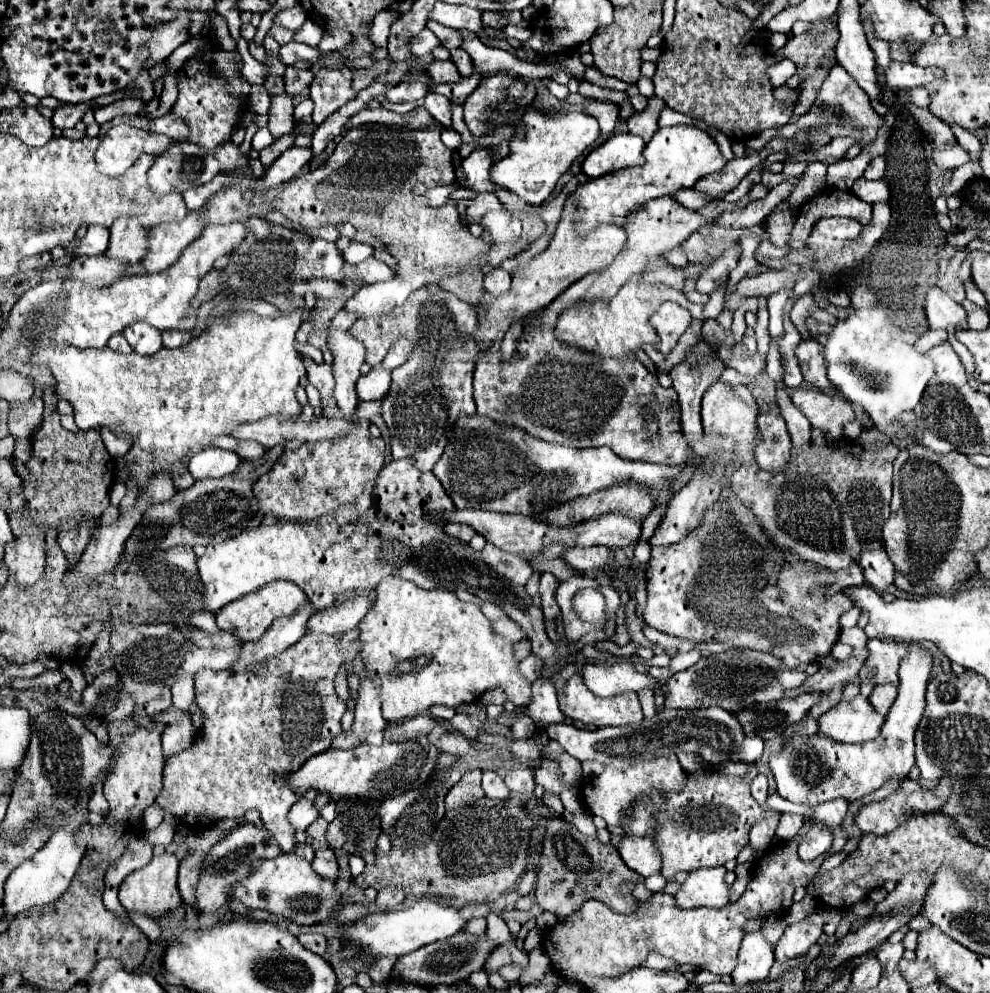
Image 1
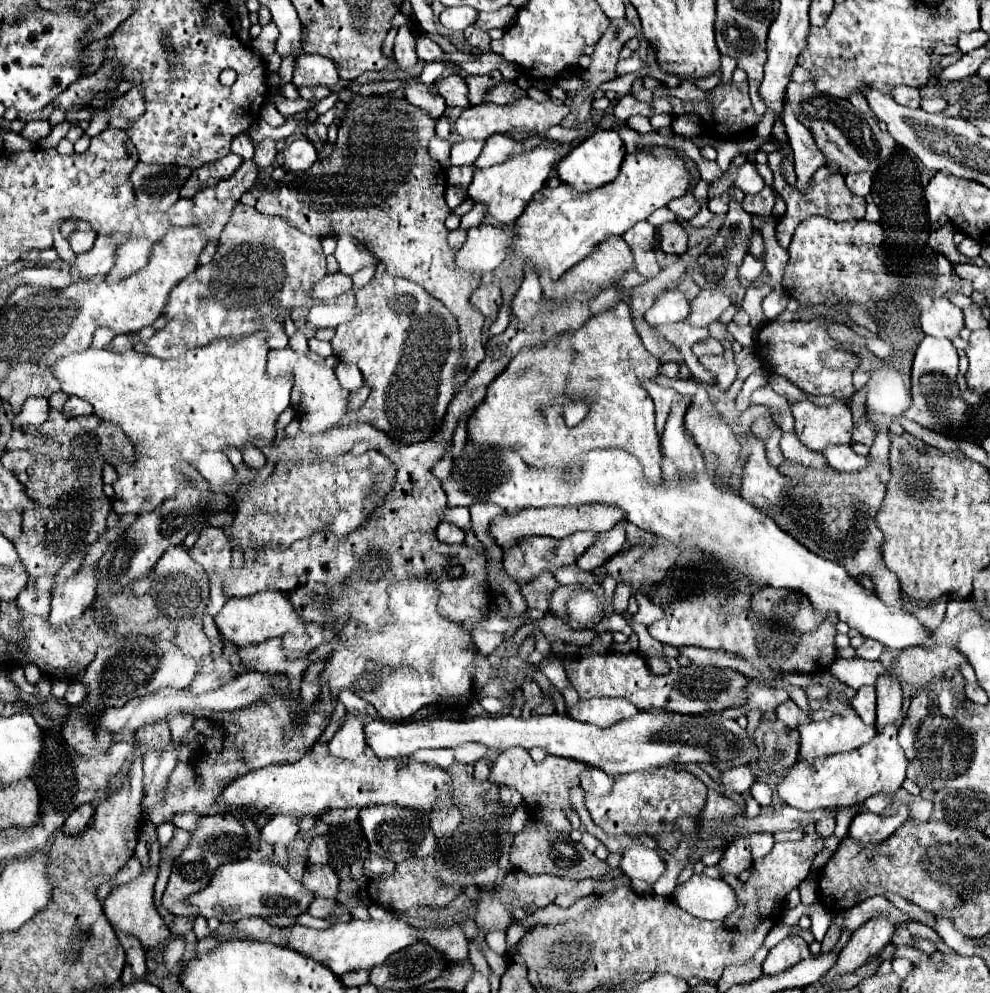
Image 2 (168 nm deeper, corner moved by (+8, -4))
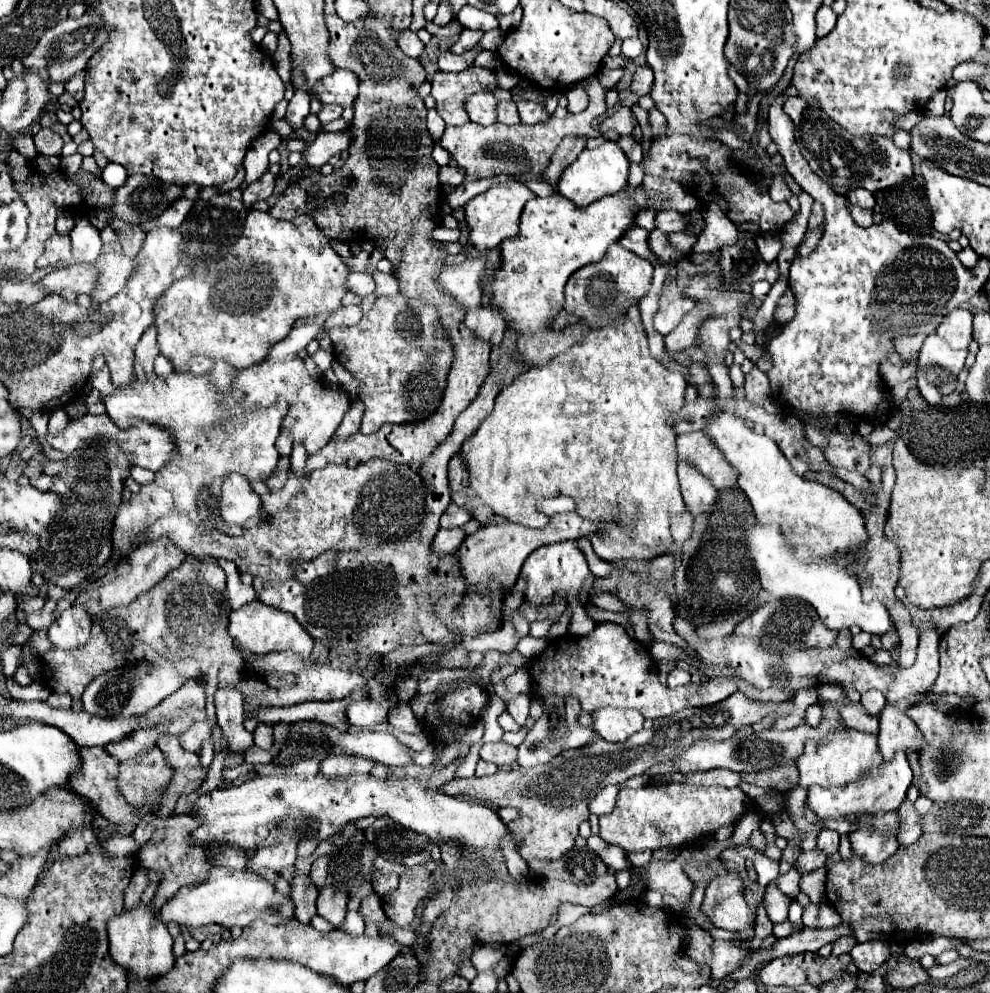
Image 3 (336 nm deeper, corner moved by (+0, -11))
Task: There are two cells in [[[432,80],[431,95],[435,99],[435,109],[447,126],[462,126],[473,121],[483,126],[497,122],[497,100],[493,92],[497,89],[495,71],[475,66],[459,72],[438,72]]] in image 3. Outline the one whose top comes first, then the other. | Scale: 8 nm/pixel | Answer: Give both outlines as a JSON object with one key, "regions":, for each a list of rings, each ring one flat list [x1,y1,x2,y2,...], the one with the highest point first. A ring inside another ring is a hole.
{"regions":[[[469,66,468,69,459,72,438,72,433,78,431,95,436,101,435,109,439,111,447,126,462,126,469,121,465,109,469,95,483,90,494,92,497,89,495,71,475,66]],[[490,90,477,91,469,95,465,102,469,121,483,126,497,122,496,104,496,97]]]}

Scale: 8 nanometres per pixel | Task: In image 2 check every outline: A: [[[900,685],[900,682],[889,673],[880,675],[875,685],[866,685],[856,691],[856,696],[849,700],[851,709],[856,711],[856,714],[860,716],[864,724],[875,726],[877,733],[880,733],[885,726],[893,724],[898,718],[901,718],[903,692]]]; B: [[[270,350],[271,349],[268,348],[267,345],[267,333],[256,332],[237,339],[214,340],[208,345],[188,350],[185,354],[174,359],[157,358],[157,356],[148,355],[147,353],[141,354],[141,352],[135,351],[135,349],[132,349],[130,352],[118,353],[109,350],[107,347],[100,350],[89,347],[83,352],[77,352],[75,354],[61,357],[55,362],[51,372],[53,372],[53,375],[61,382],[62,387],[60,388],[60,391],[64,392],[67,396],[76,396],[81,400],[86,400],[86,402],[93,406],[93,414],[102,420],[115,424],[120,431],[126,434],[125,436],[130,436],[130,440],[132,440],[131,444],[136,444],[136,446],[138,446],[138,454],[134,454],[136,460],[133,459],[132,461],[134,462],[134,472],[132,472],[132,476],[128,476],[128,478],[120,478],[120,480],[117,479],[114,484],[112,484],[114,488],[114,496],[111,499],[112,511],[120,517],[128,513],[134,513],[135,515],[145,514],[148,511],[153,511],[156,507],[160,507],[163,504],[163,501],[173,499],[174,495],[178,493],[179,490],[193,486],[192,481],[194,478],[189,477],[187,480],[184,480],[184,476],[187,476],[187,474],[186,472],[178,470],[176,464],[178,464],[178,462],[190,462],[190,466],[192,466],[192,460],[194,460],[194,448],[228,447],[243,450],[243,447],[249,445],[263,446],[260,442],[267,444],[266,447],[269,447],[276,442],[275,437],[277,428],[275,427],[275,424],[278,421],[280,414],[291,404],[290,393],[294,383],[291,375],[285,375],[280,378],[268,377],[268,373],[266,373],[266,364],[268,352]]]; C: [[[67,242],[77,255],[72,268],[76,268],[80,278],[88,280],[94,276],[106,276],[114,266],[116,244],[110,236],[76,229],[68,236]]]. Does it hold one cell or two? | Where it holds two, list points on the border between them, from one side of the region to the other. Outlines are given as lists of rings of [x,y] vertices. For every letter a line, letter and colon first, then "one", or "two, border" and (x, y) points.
A: two, border (875, 685), (876, 705), (875, 725)
B: one
C: two, border (97, 235), (91, 246), (86, 251), (77, 255)

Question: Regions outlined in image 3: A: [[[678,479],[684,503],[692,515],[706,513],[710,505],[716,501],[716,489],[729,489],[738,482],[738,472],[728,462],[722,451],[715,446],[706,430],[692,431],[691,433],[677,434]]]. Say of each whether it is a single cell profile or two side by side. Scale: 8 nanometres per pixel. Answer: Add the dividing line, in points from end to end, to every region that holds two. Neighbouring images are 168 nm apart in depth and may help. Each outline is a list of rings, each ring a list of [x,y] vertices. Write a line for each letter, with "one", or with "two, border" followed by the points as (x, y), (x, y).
A: two, border (680, 459), (682, 458), (693, 464), (716, 488)

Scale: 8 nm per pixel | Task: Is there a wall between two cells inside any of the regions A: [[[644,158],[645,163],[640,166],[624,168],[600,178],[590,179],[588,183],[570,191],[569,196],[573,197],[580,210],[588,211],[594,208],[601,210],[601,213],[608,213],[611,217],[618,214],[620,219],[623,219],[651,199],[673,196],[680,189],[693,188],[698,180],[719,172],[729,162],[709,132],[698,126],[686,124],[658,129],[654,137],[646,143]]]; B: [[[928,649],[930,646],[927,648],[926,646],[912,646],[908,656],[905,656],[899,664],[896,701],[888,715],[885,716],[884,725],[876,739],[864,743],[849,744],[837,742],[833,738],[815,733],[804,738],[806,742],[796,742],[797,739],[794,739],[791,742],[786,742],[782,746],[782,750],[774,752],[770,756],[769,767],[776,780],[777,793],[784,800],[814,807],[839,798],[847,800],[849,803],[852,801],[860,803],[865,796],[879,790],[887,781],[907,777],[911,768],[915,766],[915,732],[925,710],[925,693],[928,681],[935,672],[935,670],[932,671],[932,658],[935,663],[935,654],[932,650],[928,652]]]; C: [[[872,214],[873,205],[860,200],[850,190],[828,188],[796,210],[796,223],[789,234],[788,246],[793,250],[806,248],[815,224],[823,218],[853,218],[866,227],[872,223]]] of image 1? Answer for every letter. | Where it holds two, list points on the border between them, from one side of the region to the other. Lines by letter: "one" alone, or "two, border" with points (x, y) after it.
A: one
B: one
C: one

